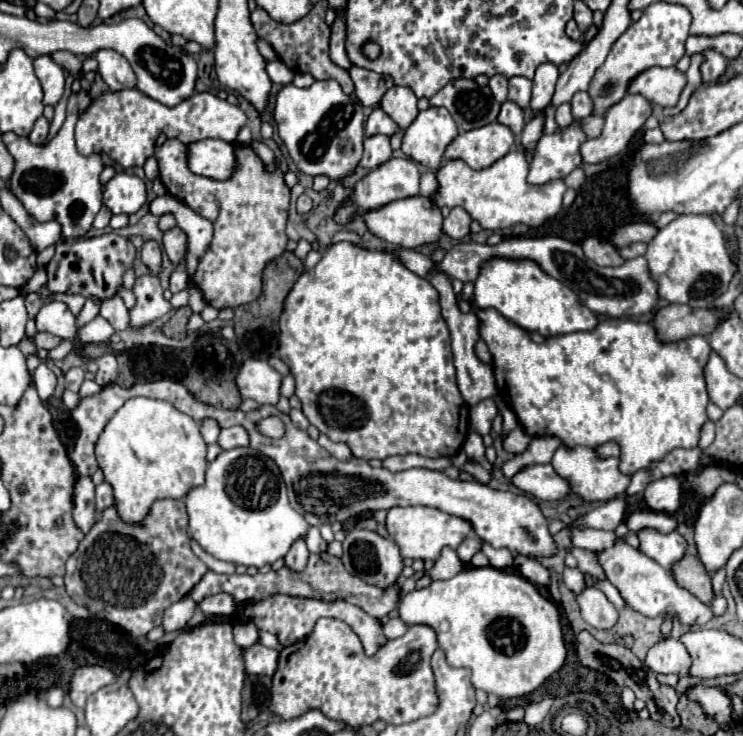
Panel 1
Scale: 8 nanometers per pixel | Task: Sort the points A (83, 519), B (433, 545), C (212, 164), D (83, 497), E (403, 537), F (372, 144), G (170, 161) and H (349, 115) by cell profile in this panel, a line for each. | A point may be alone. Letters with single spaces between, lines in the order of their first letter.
A D
B E
C
F
G
H

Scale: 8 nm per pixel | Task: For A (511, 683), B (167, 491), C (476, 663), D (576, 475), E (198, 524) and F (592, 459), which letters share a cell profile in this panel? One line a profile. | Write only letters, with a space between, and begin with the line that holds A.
A C
B
D F
E

